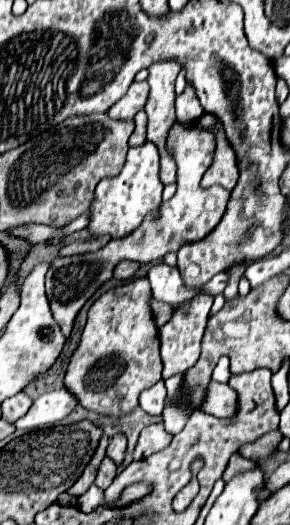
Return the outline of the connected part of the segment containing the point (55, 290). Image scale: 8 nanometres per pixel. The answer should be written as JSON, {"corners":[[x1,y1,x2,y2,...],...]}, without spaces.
{"corners":[[175,124,169,136,169,150,175,154,177,162,177,194,167,202,161,202,157,214,147,216,147,220,125,238,109,240,107,246,93,254,57,258,49,268,45,280,47,298,53,300,53,316,67,338,83,304,97,292,101,284,113,278,113,270,121,260,135,260,139,264,163,260,167,252,177,252,183,244,203,240,203,236,207,236,207,232,213,232,215,224,219,224,219,218,223,218,231,192,223,186,211,186,207,190,201,188,201,178,213,164,215,134,199,128,187,130,183,124]]}

